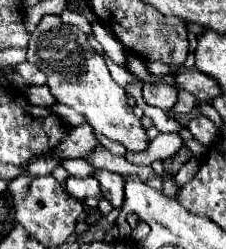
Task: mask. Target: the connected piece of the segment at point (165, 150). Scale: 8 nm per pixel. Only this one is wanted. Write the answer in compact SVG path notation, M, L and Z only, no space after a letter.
M158 134L154 138L154 142L148 146L148 150L144 152L128 152L126 158L132 164L140 164L140 166L150 166L156 160L166 160L172 154L176 154L182 148L184 140L180 138L180 134Z

